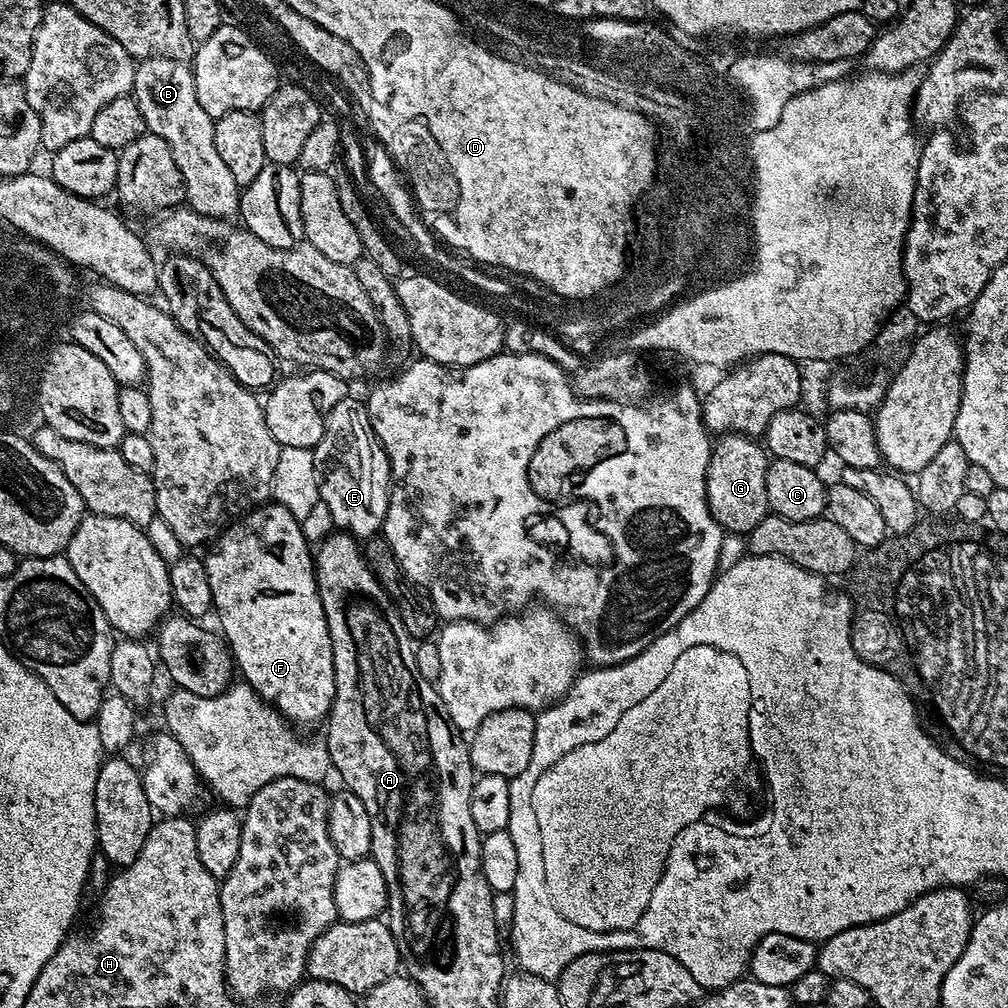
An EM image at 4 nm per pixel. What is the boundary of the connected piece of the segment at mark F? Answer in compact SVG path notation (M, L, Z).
M265 502L233 520L215 540L211 541L210 547L207 549L207 551L209 550L208 556L203 557L206 566L206 578L210 578L210 594L212 595L214 616L220 619L221 629L219 628L219 631L228 642L228 648L232 651L232 659L239 675L240 672L244 675L241 676L243 683L249 684L266 703L277 708L284 715L285 720L296 726L301 726L300 724L316 724L319 720L321 723L327 717L328 711L331 710L334 694L336 693L332 643L326 626L326 614L322 610L322 598L316 592L314 552L311 547L308 549L308 540L304 537L304 532L300 528L302 528L301 521L297 520L286 506L277 502Z

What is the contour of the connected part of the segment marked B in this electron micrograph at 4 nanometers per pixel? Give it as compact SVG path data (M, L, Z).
M152 56L136 64L131 95L142 110L145 129L151 135L162 138L178 162L184 179L184 199L187 207L211 220L228 220L240 210L241 185L234 182L226 162L214 146L214 121L198 102L198 90L194 90L192 69L183 60L171 60L165 56Z

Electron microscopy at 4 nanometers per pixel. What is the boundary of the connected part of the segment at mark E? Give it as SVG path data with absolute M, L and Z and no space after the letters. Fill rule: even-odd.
M345 398L330 410L326 418L326 426L322 438L311 449L314 460L314 470L319 480L320 501L328 507L328 516L336 523L339 531L349 536L367 538L377 535L384 527L386 510L388 509L388 489L392 486L392 467L388 461L386 450L380 444L379 438L370 426L368 410L363 399Z

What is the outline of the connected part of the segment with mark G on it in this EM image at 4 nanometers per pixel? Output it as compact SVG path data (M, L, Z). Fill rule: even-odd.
M730 432L713 443L712 457L706 470L706 498L710 514L725 533L750 533L758 522L762 522L762 518L770 515L766 498L766 470L769 463L769 453L759 439Z

